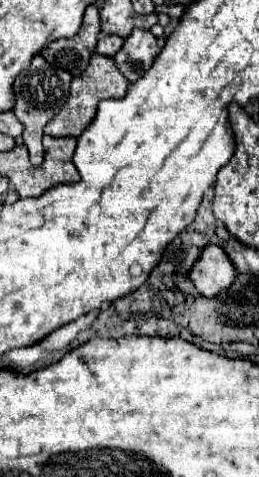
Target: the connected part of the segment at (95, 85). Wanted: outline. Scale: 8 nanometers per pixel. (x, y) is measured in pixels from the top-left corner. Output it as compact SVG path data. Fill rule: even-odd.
M93 54L87 70L81 76L73 78L69 100L63 104L59 114L45 126L45 134L57 136L57 138L65 138L65 136L77 138L89 126L89 122L95 118L97 104L105 98L123 98L127 94L127 88L129 88L129 80L115 68L113 58Z

